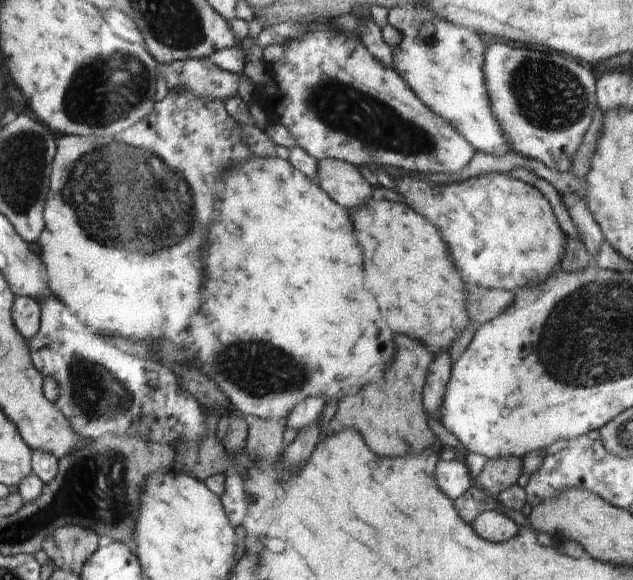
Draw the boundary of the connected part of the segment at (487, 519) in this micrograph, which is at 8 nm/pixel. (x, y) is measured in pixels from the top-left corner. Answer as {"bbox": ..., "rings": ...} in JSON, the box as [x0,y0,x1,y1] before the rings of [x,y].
{"bbox":[471,510,520,542],"rings":[[[497,510],[480,513],[472,521],[471,527],[479,537],[487,539],[488,542],[507,541],[520,530],[520,526],[509,516]]]}

